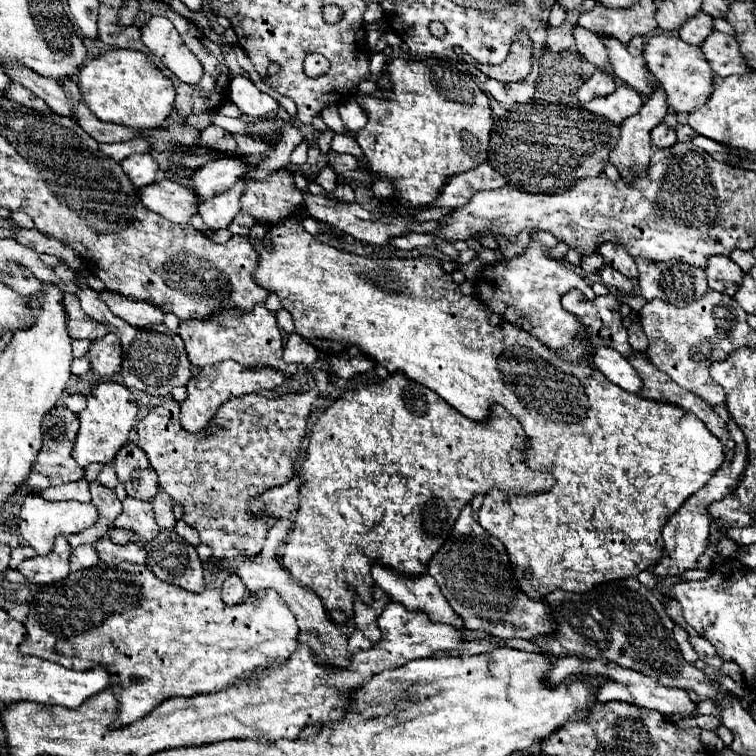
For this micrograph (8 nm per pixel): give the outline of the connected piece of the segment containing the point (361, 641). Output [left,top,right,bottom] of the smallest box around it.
[349,629,373,653]

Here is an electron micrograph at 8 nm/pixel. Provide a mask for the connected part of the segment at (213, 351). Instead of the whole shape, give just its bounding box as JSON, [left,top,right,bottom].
[179,307,297,375]

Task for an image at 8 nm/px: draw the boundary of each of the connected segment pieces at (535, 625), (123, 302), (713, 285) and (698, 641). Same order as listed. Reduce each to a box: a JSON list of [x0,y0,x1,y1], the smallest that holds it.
[[427,505,553,639],[101,291,163,329],[707,257,743,297],[689,637,715,657]]

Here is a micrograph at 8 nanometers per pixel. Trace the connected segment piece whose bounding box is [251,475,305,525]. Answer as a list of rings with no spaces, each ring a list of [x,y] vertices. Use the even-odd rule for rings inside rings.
[[[293,477],[287,485],[281,485],[281,487],[275,487],[275,489],[269,489],[265,491],[261,497],[257,497],[253,503],[251,503],[251,509],[259,511],[259,509],[265,509],[269,513],[269,525],[275,523],[275,517],[285,517],[285,515],[291,515],[297,511],[297,505],[299,505],[299,489],[305,481],[301,481],[301,477]]]

